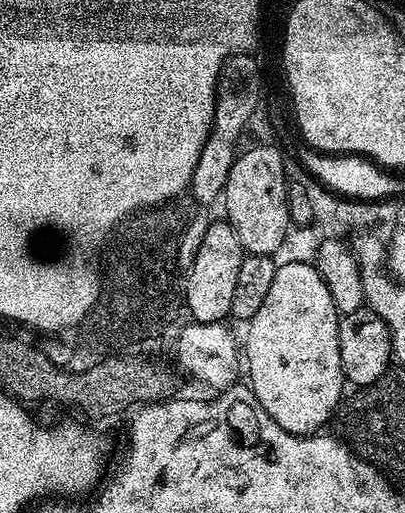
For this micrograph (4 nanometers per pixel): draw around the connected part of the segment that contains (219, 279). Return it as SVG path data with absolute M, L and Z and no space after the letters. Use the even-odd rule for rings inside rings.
M227 221L220 222L211 223L193 277L183 285L185 306L194 323L220 323L231 315L231 300L235 298L235 281L239 277L243 248L233 226Z

